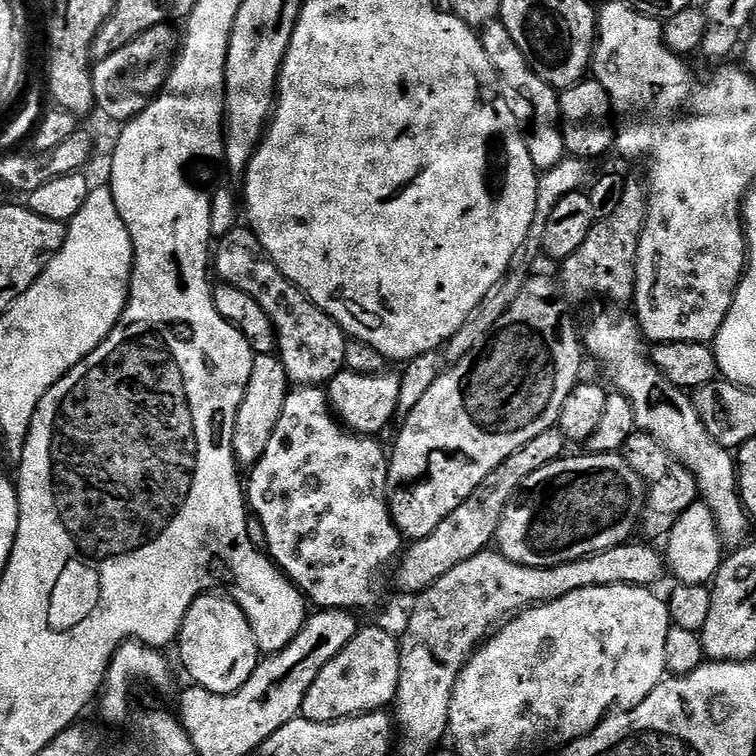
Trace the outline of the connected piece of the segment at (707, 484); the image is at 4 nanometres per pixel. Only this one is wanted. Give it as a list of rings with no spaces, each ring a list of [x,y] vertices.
[[[624,310],[616,311],[620,312],[598,313],[589,322],[588,329],[583,329],[582,344],[587,355],[589,352],[608,371],[608,376],[612,379],[611,387],[615,391],[621,392],[630,402],[637,429],[645,432],[650,438],[657,440],[677,462],[682,466],[686,466],[686,470],[690,470],[690,474],[694,474],[699,499],[706,506],[710,506],[710,510],[714,514],[714,520],[718,522],[720,538],[725,545],[743,545],[749,539],[748,527],[750,527],[750,521],[748,512],[745,510],[740,497],[740,484],[736,480],[738,469],[735,455],[729,449],[723,448],[718,442],[714,442],[714,438],[710,438],[706,426],[702,426],[702,418],[698,418],[698,410],[692,405],[691,395],[685,389],[672,385],[667,377],[652,363],[652,357],[646,351],[646,348],[644,352],[646,341],[644,333],[641,332],[639,324],[636,323],[635,315],[628,313],[627,316]]]

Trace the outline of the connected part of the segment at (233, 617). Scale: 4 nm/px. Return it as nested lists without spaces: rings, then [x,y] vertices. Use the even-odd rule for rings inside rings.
[[[201,594],[192,603],[180,627],[179,644],[180,660],[192,679],[189,681],[197,688],[223,696],[229,696],[231,692],[246,686],[250,674],[254,674],[262,659],[246,614],[242,614],[239,606],[224,594]]]

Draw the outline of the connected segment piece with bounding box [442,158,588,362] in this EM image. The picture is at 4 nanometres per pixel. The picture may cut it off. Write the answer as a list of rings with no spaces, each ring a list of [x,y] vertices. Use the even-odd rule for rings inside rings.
[[[565,158],[562,162],[558,162],[558,166],[539,173],[538,202],[536,203],[534,222],[528,231],[528,243],[524,245],[520,255],[512,261],[508,273],[493,286],[490,294],[486,294],[486,298],[482,298],[482,302],[478,302],[478,306],[474,306],[470,318],[466,318],[466,322],[462,322],[459,330],[444,345],[442,355],[445,361],[455,362],[466,358],[466,354],[470,354],[470,350],[474,350],[474,346],[478,346],[478,342],[482,342],[482,338],[486,338],[486,334],[490,334],[490,330],[494,326],[498,326],[498,318],[502,318],[502,314],[506,314],[506,310],[510,310],[510,306],[514,306],[514,298],[518,298],[518,294],[522,294],[522,286],[530,275],[528,267],[531,266],[532,259],[536,255],[538,257],[541,255],[542,234],[546,234],[546,218],[550,218],[550,210],[554,210],[554,206],[558,206],[558,202],[562,202],[562,198],[566,198],[566,194],[581,191],[585,187],[584,179],[588,176],[588,168],[584,164],[587,163],[580,158]]]

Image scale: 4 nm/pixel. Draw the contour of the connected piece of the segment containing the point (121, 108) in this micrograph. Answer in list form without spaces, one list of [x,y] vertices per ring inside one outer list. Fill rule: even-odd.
[[[159,24],[150,30],[133,35],[127,42],[111,49],[105,60],[97,59],[92,69],[92,81],[94,82],[94,98],[96,108],[104,111],[112,120],[127,122],[138,115],[141,110],[163,89],[168,81],[168,73],[172,71],[173,63],[178,51],[178,36],[171,32],[168,24]]]

